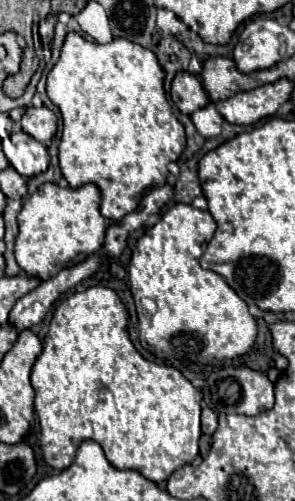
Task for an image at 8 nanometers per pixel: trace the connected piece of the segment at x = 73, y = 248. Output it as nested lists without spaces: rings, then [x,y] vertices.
[[[46,182],[24,202],[18,214],[18,226],[16,262],[30,278],[44,282],[52,278],[60,266],[84,262],[84,258],[96,254],[104,244],[106,218],[100,214],[100,192],[94,184],[72,190]]]

